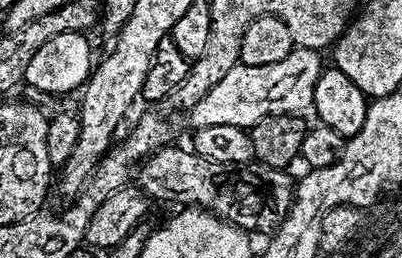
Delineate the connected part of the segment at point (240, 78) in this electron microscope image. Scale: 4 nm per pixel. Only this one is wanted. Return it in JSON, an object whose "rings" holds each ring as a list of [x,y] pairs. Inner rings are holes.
{"rings":[[[295,47],[290,55],[277,63],[256,67],[238,62],[195,107],[188,110],[187,117],[192,128],[198,130],[226,124],[249,130],[272,114],[294,116],[306,112],[312,106],[315,85],[323,72],[321,57],[318,50]]]}

